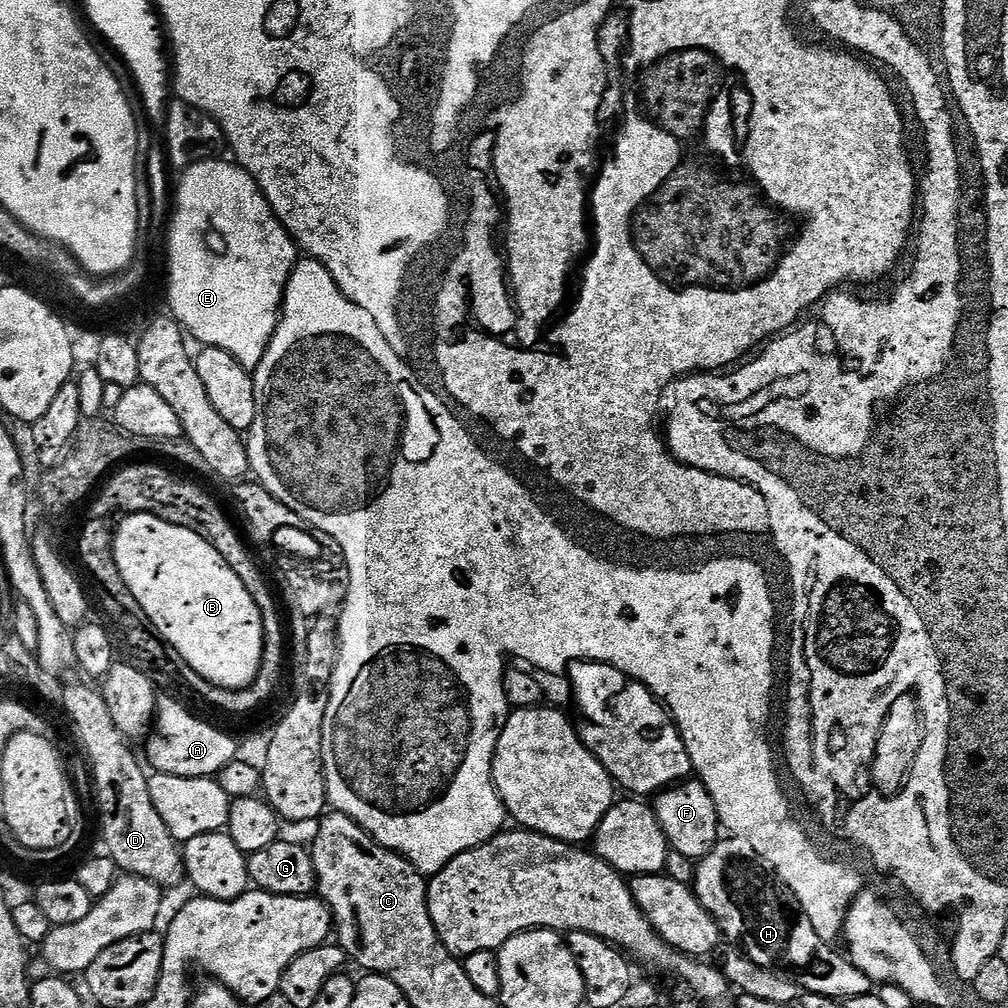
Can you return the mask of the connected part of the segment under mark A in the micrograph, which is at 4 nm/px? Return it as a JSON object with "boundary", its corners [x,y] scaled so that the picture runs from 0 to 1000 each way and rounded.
{"boundary":[[[160,689],[155,696],[155,708],[153,711],[154,725],[159,725],[159,730],[148,729],[145,734],[147,738],[147,754],[151,757],[150,765],[152,767],[173,768],[181,772],[207,772],[213,771],[230,754],[234,753],[234,743],[236,739],[235,732],[225,730],[218,722],[213,722],[210,718],[205,718],[202,714],[197,714],[190,706],[186,706],[177,695],[171,690]]]}

